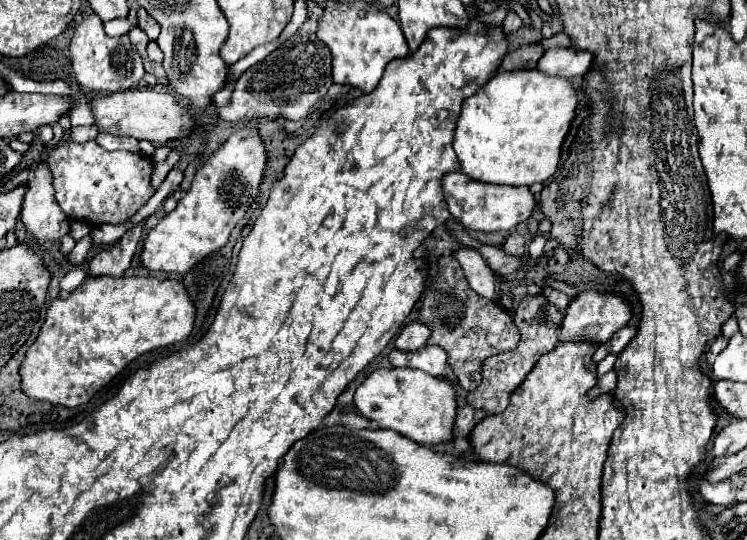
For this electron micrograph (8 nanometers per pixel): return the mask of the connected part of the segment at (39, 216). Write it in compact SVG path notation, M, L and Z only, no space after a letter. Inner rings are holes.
M38 162L34 178L28 182L22 204L22 222L38 244L44 244L46 238L56 242L70 230L68 216L54 198L52 174L44 162Z

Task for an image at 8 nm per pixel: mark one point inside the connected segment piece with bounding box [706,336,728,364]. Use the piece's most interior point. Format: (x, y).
(720, 343)

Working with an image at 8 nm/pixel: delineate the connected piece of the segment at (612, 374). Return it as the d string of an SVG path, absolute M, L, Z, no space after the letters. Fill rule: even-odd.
M610 370L608 374L600 376L598 382L600 384L590 390L590 396L598 396L598 394L604 394L604 392L612 392L616 388L616 370Z

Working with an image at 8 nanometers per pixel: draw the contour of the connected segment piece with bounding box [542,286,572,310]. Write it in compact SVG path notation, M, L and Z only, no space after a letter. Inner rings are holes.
M546 286L546 290L542 292L552 304L556 304L556 306L560 306L560 310L566 310L566 306L570 304L570 300L572 298L568 298L564 292L560 292L560 290L556 290L556 288L550 288L550 286Z

